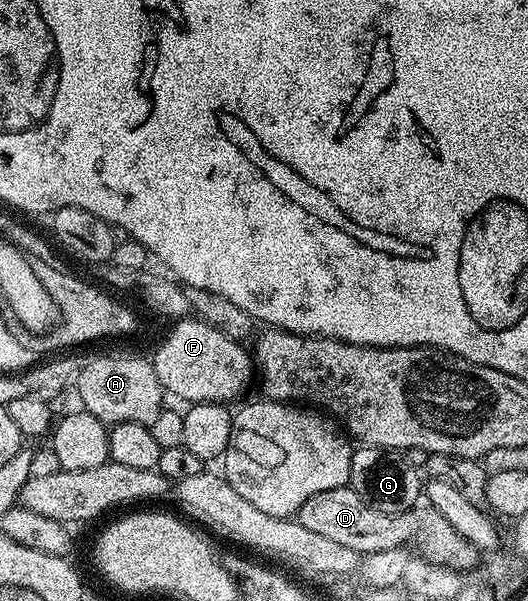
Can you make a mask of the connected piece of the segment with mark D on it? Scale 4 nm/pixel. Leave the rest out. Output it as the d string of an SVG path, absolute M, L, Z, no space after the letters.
M351 486L338 489L326 489L326 493L314 493L306 505L298 512L298 521L306 525L314 533L331 537L349 549L359 551L361 556L368 556L375 551L407 547L420 535L419 554L430 562L440 564L444 569L471 569L477 566L478 552L471 547L454 528L435 509L427 505L417 505L410 511L403 511L397 515L378 513L358 493L352 491Z

